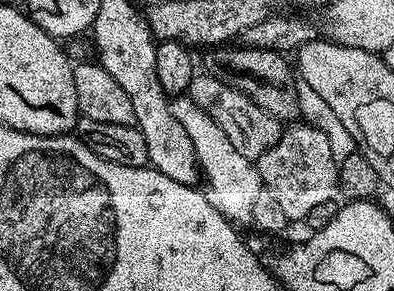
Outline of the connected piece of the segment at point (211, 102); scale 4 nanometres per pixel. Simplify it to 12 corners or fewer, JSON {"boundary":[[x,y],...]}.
{"boundary":[[193,75],[187,95],[255,162],[281,121],[238,89]]}

